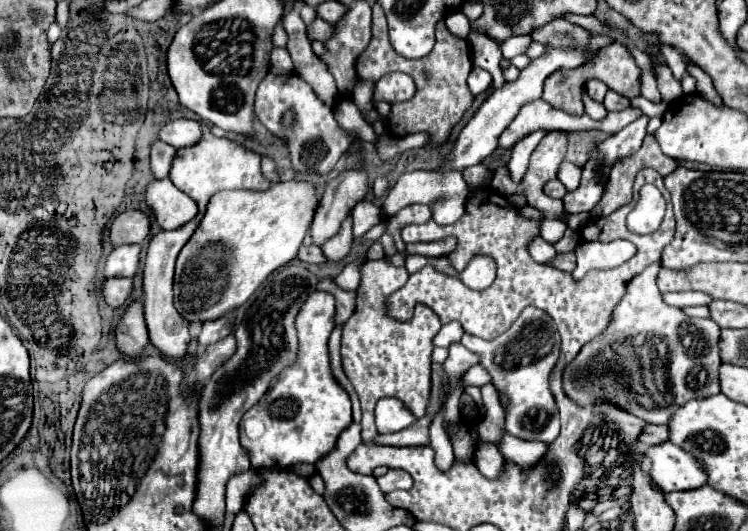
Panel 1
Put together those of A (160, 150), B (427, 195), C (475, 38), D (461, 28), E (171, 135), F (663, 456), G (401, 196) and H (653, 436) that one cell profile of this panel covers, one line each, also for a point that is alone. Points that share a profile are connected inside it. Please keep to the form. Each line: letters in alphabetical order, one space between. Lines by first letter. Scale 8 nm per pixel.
A
B G
C
D
E
F
H

